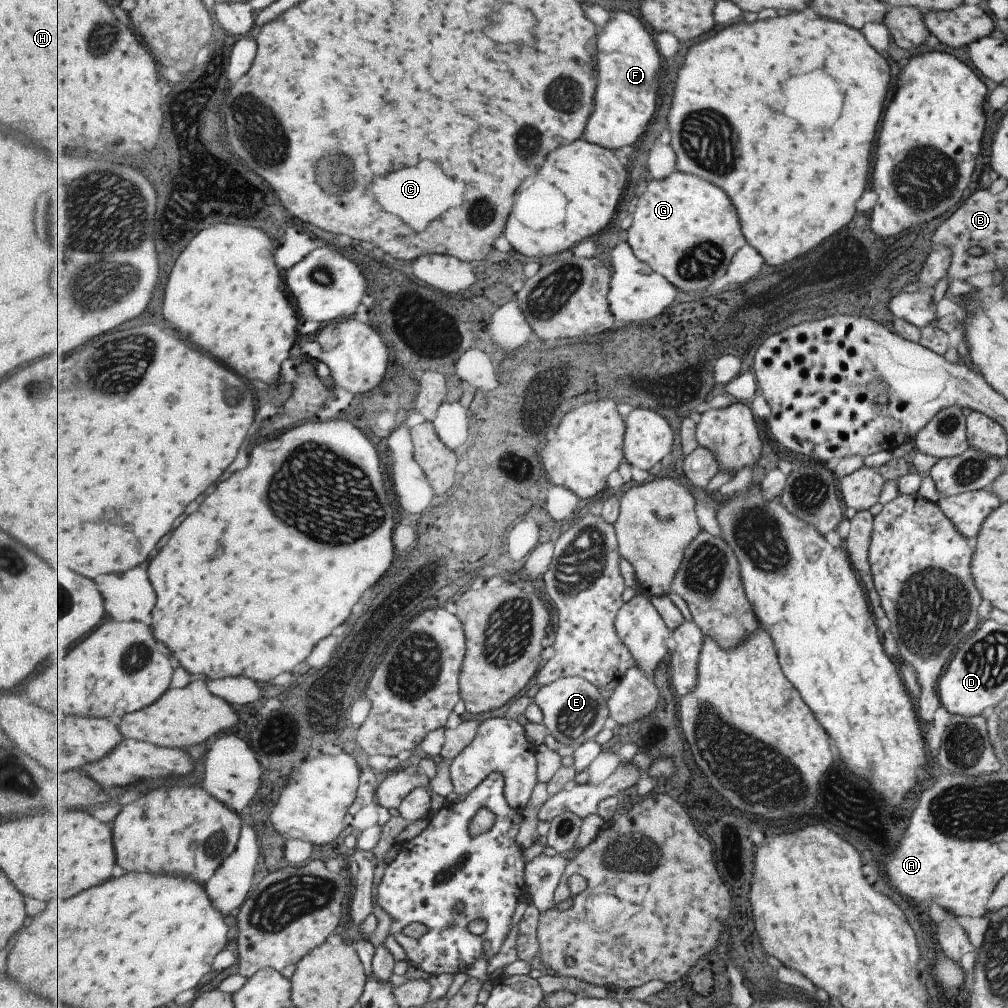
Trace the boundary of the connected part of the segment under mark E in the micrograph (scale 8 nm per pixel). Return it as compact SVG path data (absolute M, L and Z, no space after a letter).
M567 676L540 688L534 700L544 716L543 724L548 733L557 742L571 748L596 740L610 716L607 694L579 676Z

